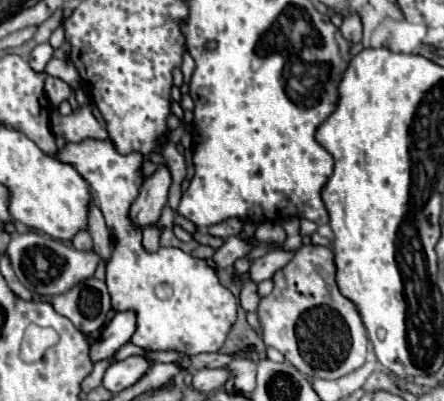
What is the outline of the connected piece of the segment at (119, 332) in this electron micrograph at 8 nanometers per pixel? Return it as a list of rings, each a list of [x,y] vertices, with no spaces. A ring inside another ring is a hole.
[[[117,312],[109,326],[103,328],[101,338],[91,344],[91,360],[105,360],[111,358],[121,346],[125,346],[137,328],[135,312]]]

